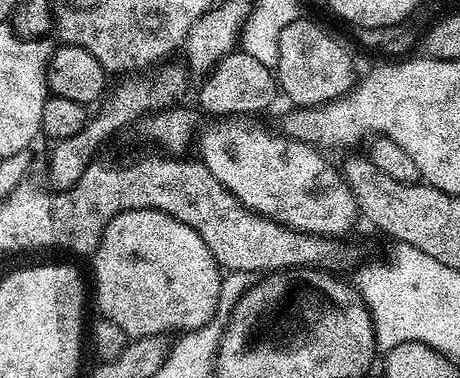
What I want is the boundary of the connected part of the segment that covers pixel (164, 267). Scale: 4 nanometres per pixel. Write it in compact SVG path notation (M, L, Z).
M131 210L114 216L114 220L110 220L110 224L104 229L100 247L96 249L91 262L92 270L96 273L99 313L118 324L118 328L122 328L129 339L164 336L169 333L167 330L201 330L206 323L217 317L222 267L216 263L210 248L206 248L202 236L198 236L194 228L186 228L186 224L174 220L174 216L166 212Z

